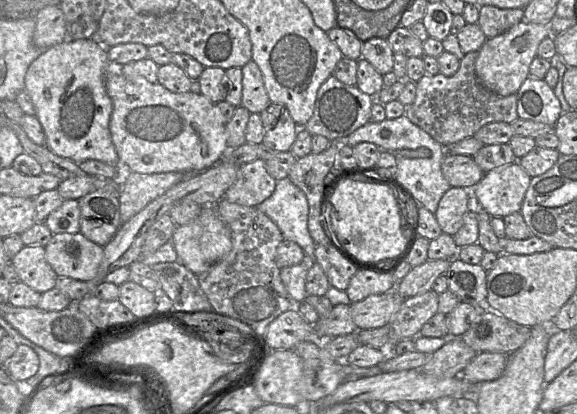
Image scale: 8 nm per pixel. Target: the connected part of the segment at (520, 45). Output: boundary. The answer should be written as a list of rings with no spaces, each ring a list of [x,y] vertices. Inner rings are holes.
[[[521,21],[507,31],[487,39],[478,51],[475,61],[478,80],[499,96],[516,94],[522,83],[530,76],[530,64],[537,56],[540,42],[547,36],[550,36],[550,23],[543,25]]]

